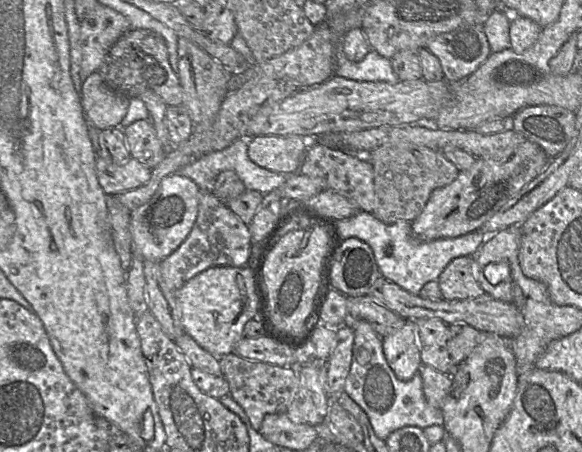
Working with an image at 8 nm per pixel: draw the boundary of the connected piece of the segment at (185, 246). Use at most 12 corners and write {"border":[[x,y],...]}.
{"border":[[214,193],[160,262],[178,291],[211,267],[246,266],[251,235]]}

